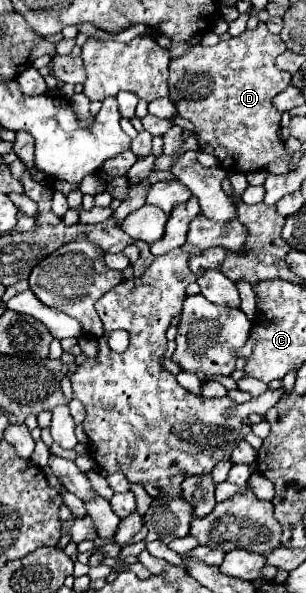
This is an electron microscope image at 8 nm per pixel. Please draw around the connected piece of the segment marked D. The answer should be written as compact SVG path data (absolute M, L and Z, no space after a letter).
M264 22L254 30L246 30L238 38L230 38L226 42L218 42L212 48L192 46L188 54L170 60L170 100L178 108L182 118L188 118L194 124L194 134L198 140L198 150L214 154L226 172L248 174L254 170L266 168L270 162L286 154L284 142L280 140L280 112L272 106L272 98L286 90L290 84L290 72L278 70L274 60L286 52L286 44L280 36L272 34Z

